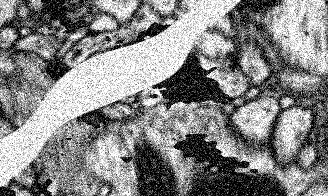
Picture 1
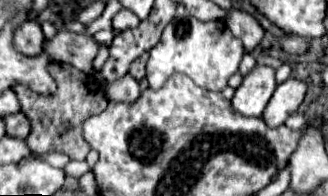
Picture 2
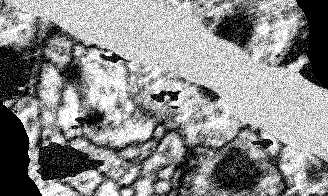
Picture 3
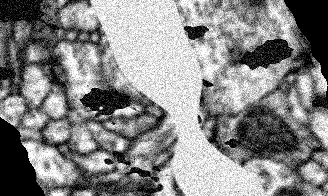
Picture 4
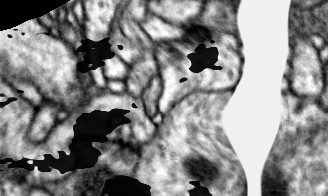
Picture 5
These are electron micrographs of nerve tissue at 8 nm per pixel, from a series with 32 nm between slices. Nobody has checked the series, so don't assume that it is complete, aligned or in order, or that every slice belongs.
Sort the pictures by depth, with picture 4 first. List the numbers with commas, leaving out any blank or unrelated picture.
4, 5, 3, 2, 1

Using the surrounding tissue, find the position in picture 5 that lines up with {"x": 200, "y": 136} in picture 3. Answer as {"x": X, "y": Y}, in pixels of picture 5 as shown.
{"x": 149, "y": 159}

